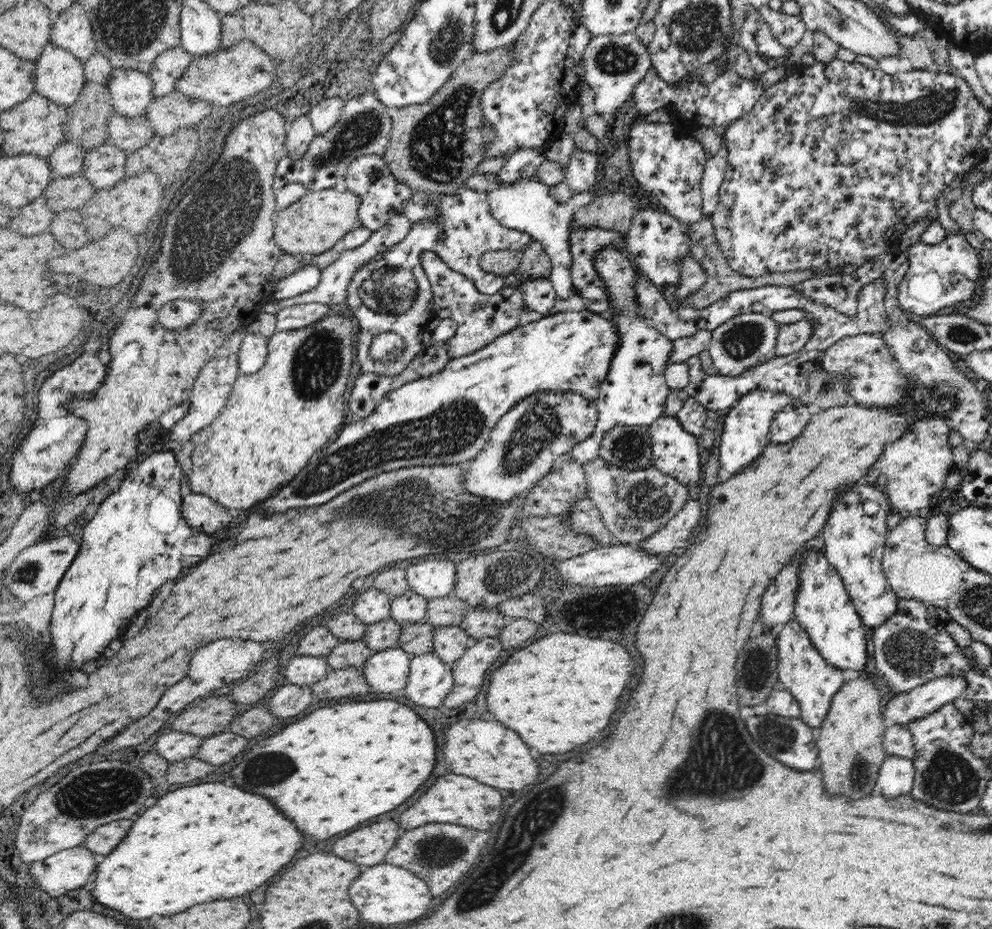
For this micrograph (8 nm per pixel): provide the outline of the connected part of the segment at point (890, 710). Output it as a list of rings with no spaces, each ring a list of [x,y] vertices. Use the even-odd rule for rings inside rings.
[[[944,674],[892,698],[883,708],[887,724],[906,724],[960,698],[968,686],[963,674]]]

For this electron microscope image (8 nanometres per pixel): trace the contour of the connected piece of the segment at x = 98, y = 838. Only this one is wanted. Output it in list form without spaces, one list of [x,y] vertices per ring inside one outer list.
[[[120,820],[120,822],[100,826],[98,830],[94,830],[92,834],[84,839],[82,848],[88,848],[94,854],[108,856],[112,852],[112,848],[120,844],[120,840],[130,830],[130,826],[132,826],[132,820]]]

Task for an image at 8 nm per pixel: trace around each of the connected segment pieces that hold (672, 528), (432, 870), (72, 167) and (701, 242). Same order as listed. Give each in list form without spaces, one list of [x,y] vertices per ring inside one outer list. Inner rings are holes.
[[[694,500],[686,504],[658,532],[642,540],[636,547],[646,552],[646,555],[665,558],[676,548],[687,548],[688,538],[700,522],[700,504]]]
[[[432,822],[400,836],[396,840],[396,846],[386,854],[386,862],[394,866],[404,866],[405,870],[410,870],[418,878],[424,878],[432,892],[432,898],[444,898],[444,894],[448,894],[448,890],[474,866],[488,838],[488,832]]]
[[[63,140],[46,159],[53,176],[71,177],[82,174],[85,154],[86,151],[82,147]]]
[[[703,216],[698,222],[691,223],[691,254],[704,267],[707,272],[707,281],[702,289],[690,295],[687,301],[683,302],[683,306],[688,304],[702,310],[708,308],[711,304],[726,298],[731,292],[750,290],[763,286],[798,286],[801,282],[810,280],[811,278],[820,278],[826,275],[844,274],[841,268],[828,268],[828,270],[813,270],[813,268],[804,268],[804,270],[790,270],[790,272],[773,272],[766,273],[758,278],[749,277],[736,272],[727,261],[722,249],[719,247],[713,220],[710,216]]]

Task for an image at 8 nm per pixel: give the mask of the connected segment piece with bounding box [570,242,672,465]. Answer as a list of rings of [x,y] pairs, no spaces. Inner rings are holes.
[[[612,242],[598,248],[592,264],[606,287],[610,310],[604,316],[610,319],[610,323],[618,333],[618,346],[611,360],[608,375],[600,384],[596,400],[598,411],[596,427],[586,440],[582,440],[570,452],[573,456],[572,460],[582,465],[588,464],[590,460],[599,456],[600,443],[608,430],[616,426],[649,426],[661,418],[664,402],[671,392],[664,377],[672,341],[652,328],[639,312],[639,298],[635,287],[637,279],[630,253]]]

